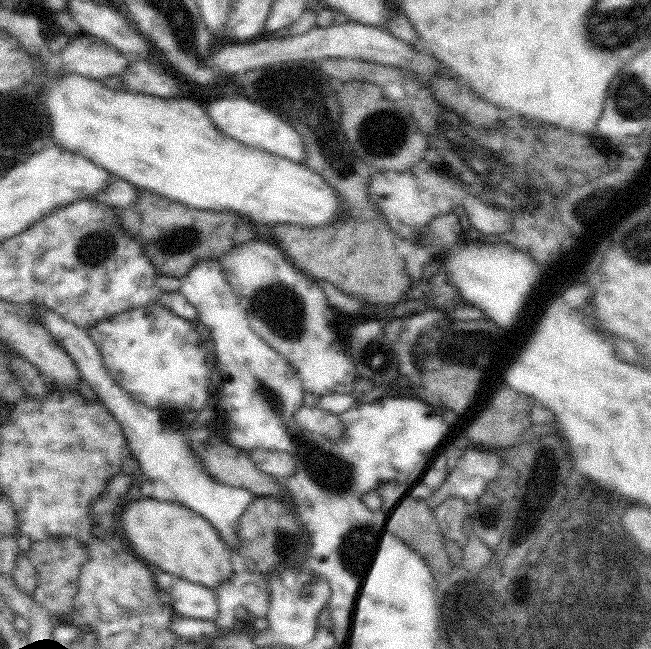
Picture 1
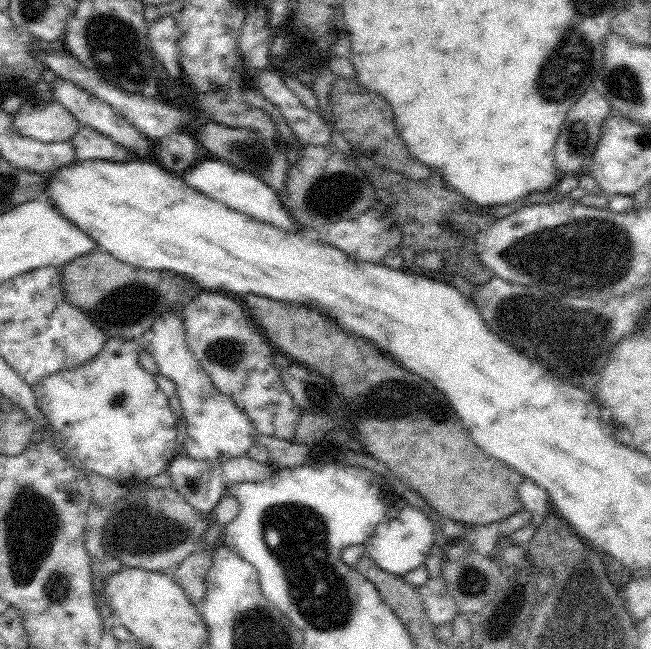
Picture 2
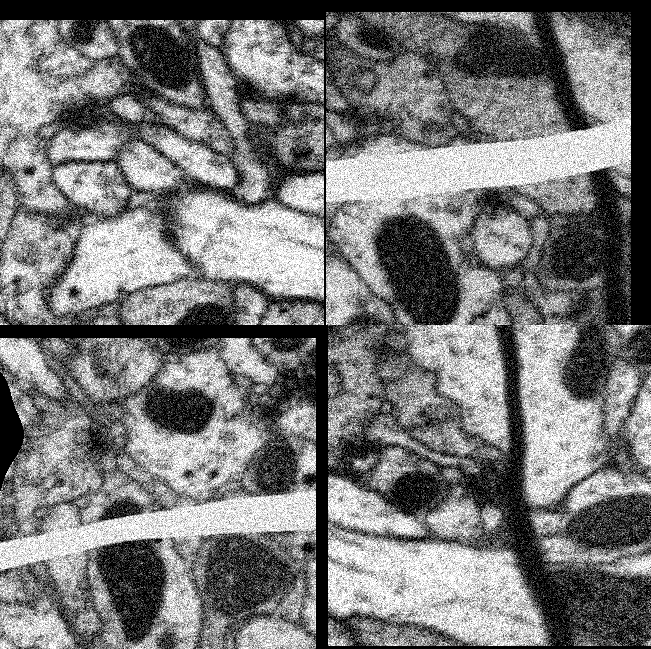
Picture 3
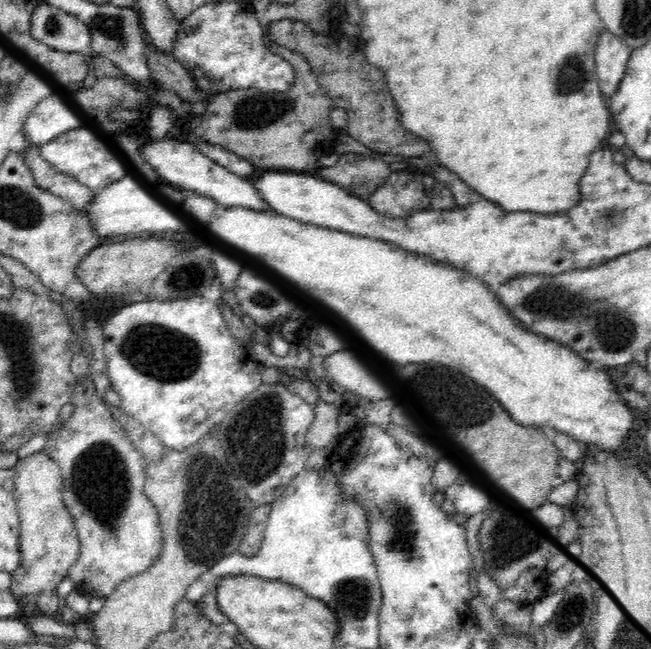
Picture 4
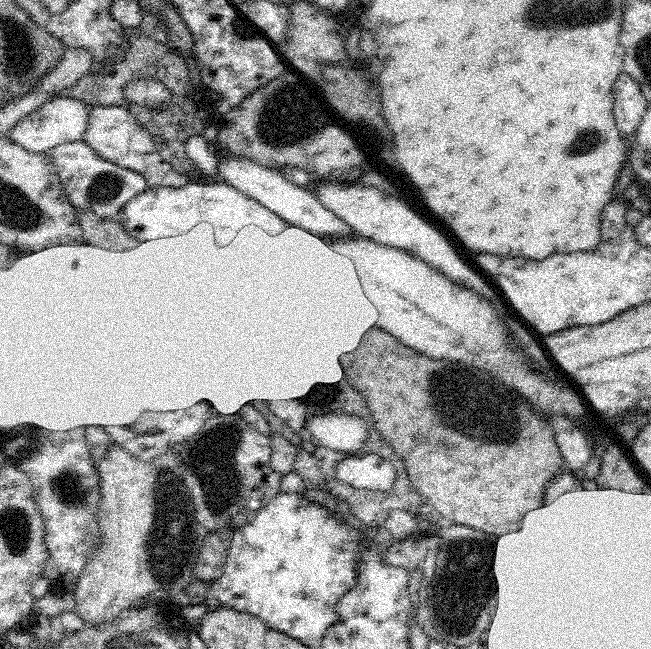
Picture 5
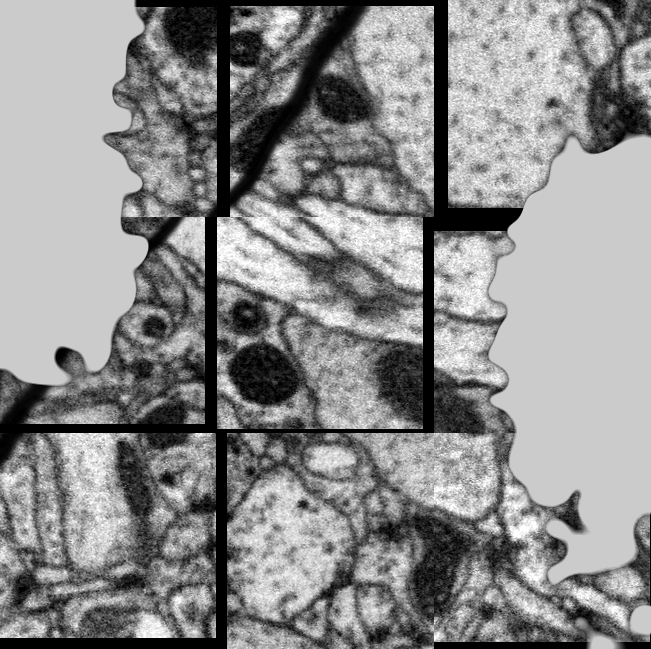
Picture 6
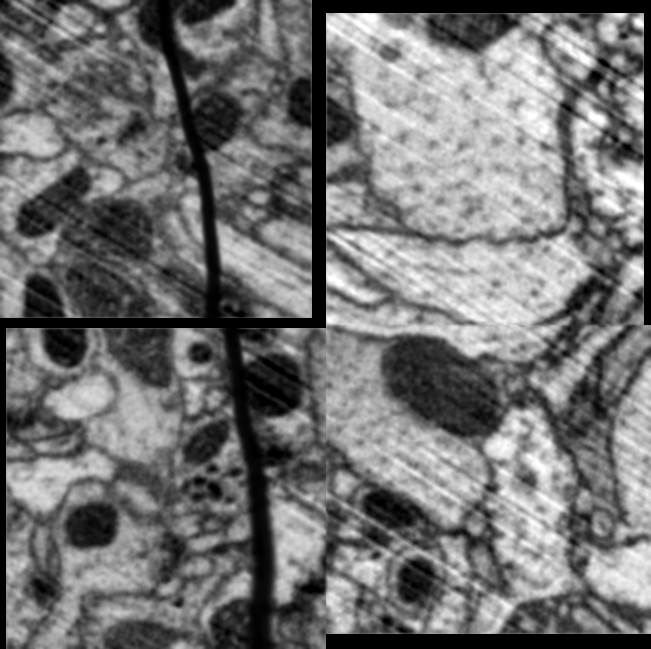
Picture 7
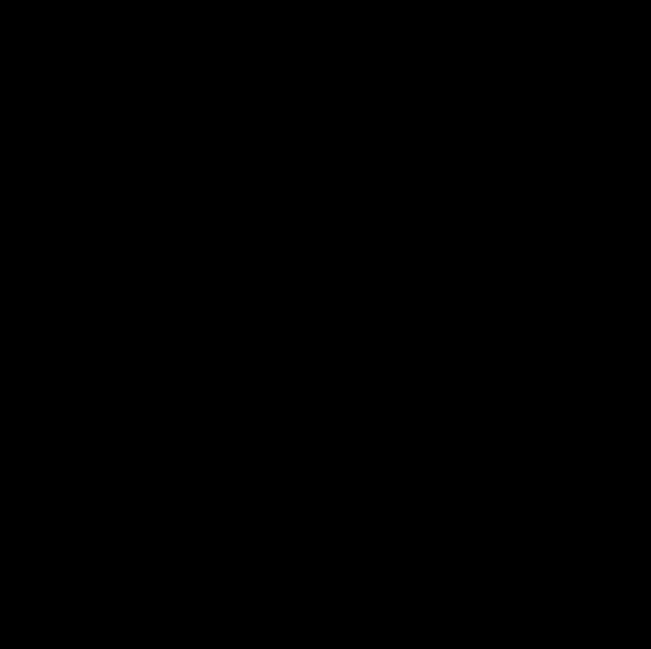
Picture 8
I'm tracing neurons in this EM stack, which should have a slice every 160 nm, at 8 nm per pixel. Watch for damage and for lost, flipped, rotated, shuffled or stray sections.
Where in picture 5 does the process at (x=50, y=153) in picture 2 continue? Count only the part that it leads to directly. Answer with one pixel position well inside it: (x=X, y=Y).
(x=89, y=182)

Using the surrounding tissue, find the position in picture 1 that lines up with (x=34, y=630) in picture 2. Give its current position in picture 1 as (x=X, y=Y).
(x=74, y=570)

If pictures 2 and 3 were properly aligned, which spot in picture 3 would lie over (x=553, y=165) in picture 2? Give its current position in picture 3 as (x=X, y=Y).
(x=590, y=447)

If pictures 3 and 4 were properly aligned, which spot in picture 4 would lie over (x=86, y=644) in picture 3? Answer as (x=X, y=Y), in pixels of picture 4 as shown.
(x=51, y=573)

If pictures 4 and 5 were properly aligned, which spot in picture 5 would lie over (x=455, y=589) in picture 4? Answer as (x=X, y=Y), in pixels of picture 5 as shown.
(x=412, y=633)

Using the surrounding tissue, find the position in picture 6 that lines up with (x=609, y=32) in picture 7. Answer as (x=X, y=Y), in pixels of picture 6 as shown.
(x=624, y=2)

